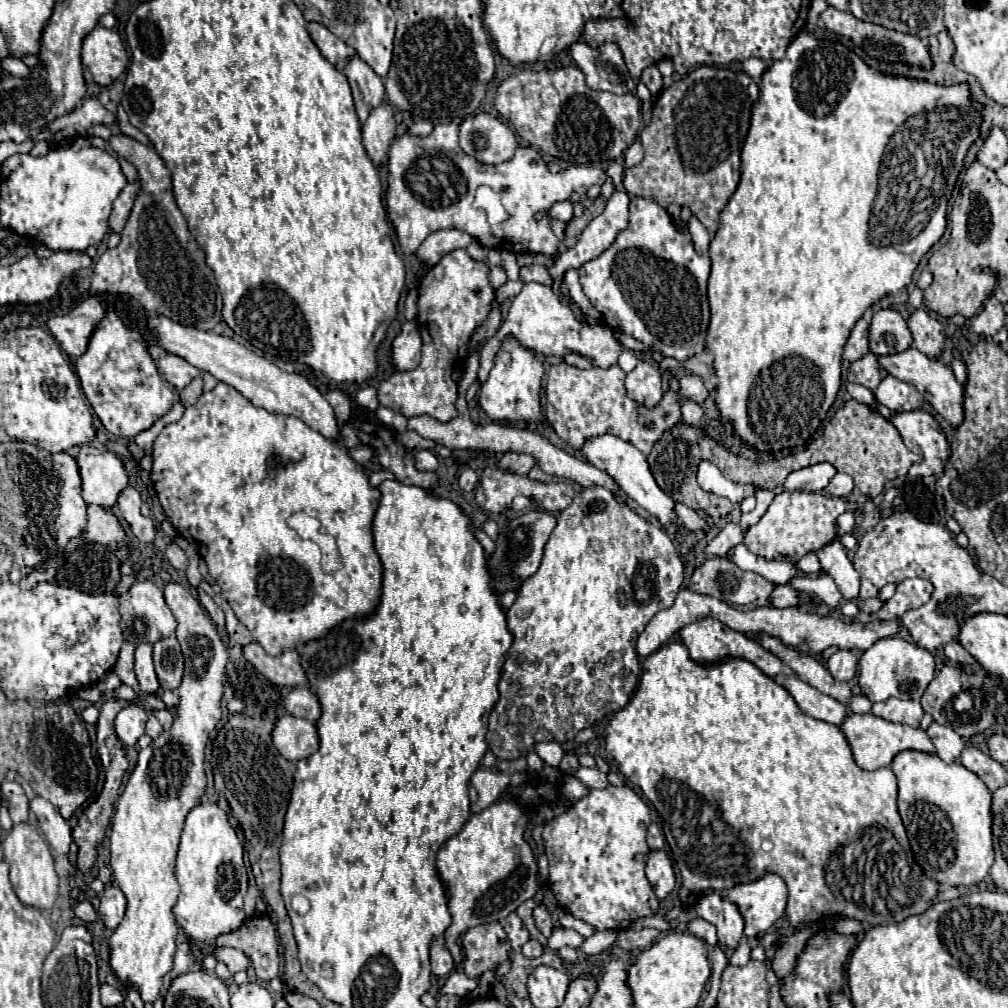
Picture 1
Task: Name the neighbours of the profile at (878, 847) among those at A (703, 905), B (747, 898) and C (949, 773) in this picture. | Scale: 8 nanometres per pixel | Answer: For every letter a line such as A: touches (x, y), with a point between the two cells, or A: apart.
A: touches (704, 890)
B: touches (760, 878)
C: touches (907, 833)

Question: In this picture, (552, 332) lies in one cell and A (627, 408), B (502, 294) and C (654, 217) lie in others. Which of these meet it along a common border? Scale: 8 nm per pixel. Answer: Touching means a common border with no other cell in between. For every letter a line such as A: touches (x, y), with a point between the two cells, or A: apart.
A: touches (604, 368)
B: touches (516, 294)
C: touches (608, 326)

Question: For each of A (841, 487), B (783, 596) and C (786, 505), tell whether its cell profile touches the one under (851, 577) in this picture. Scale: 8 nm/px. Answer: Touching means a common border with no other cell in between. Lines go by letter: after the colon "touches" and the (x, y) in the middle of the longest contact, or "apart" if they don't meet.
A: apart
B: apart
C: touches (825, 544)

